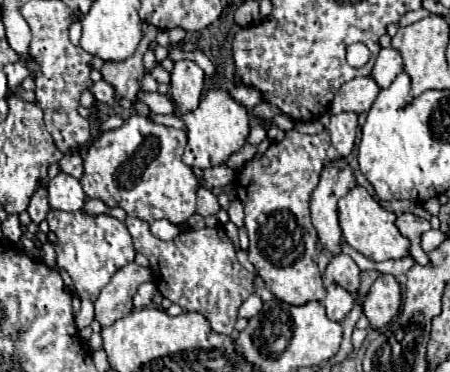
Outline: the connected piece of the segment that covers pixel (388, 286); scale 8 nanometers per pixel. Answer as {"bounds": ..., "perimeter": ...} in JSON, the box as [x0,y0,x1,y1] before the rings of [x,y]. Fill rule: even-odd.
{"bounds":[363,274,401,330],"perimeter":[[[381,274],[363,302],[363,314],[367,316],[369,326],[377,330],[383,328],[387,322],[391,322],[391,318],[399,312],[399,306],[401,306],[401,290],[397,280],[391,274]]]}

